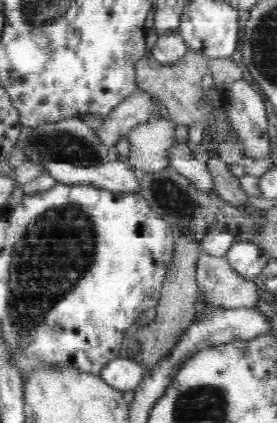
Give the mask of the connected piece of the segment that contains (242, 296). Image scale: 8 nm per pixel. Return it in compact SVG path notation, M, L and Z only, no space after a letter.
M203 255L197 265L197 283L200 300L211 306L258 310L258 286L236 274L225 257Z

